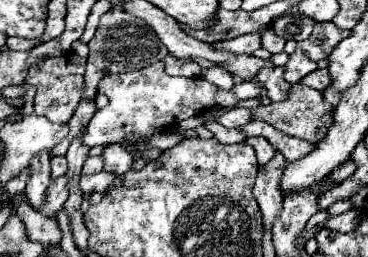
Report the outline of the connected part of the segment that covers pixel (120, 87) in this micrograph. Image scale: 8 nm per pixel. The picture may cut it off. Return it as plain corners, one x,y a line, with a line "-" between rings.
163,61
153,63
149,67
145,67
143,71
133,71
133,73
119,73
119,75
107,75
99,81
97,87
99,93
109,97
109,103
95,111
95,115
91,117
89,125
87,125
87,135
83,137
83,143
87,143
87,147
95,147
95,145
111,145
111,143
121,143
127,135
135,135
137,143
135,147
143,153
143,157
147,157
149,161
155,159
161,151
159,149
147,149
143,145
143,139
149,137
157,127
167,127
167,125
175,125
183,119
201,115
213,107
233,107
237,105
241,99
251,99
251,97
259,97
261,91
255,83
251,81
243,81
241,85
235,85
229,91
223,91
219,87
215,87
213,83
205,81
203,77
169,77
165,73
165,65

